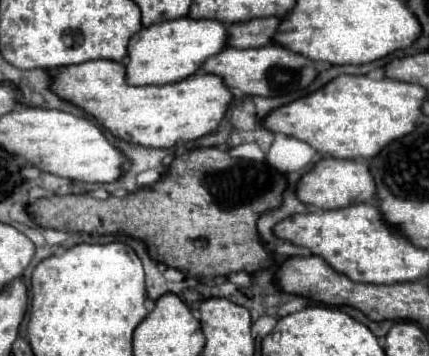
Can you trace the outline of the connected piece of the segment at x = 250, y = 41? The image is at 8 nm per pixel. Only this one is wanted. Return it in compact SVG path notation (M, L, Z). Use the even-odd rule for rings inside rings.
M257 18L229 26L229 46L233 48L261 48L275 44L273 36L281 24L281 18Z

